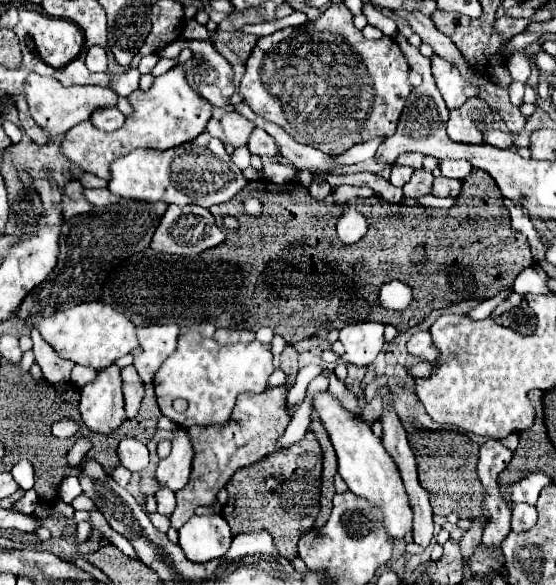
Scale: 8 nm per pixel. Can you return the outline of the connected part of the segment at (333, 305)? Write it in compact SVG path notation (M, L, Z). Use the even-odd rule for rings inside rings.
M473 169L471 175L463 181L463 189L461 189L461 195L457 197L457 205L451 207L451 209L425 209L425 207L407 207L403 203L397 203L397 205L391 205L387 203L385 199L381 197L369 197L369 199L351 199L349 201L349 207L357 209L369 223L369 229L365 233L363 239L359 239L357 243L353 245L345 245L339 237L337 237L337 231L335 231L335 225L337 225L337 217L329 213L329 207L325 207L327 203L325 201L317 201L309 195L309 191L291 181L291 183L285 183L285 185L273 185L269 181L249 181L231 201L227 203L221 203L221 205L215 205L211 207L211 215L217 219L217 223L221 225L221 219L223 215L233 215L239 219L241 227L237 231L225 231L225 241L213 249L207 249L199 255L169 255L169 253L157 253L153 249L145 249L143 253L135 253L131 255L121 267L119 271L115 273L115 277L111 279L109 285L105 285L105 291L103 291L103 297L101 301L103 303L109 303L113 309L117 309L119 313L127 315L135 327L145 327L145 325L159 325L159 323L175 323L179 327L187 327L187 329L195 329L199 323L213 323L215 327L225 327L225 329L251 329L251 331L257 331L259 327L271 327L275 331L275 335L281 335L289 345L295 345L303 339L309 339L313 335L317 335L319 329L343 329L343 325L351 325L351 323L359 323L359 321L379 321L379 323L391 323L393 317L395 317L395 325L399 327L405 327L405 329L411 329L415 325L419 325L423 319L429 317L429 313L433 309L445 309L457 301L463 301L463 299L491 299L495 297L497 293L501 291L507 291L507 289L513 289L513 281L515 277L527 269L527 267L533 267L535 265L535 259L531 257L531 251L529 251L529 241L523 233L519 231L513 231L511 229L511 217L509 217L509 211L503 207L503 195L499 193L499 187L495 185L493 177L487 173L487 171L481 171L481 169ZM249 197L255 197L257 201L261 201L263 205L263 211L259 215L247 215L245 209L243 209L243 203L249 199ZM413 243L425 243L425 251L427 251L427 261L421 265L421 273L417 275L415 269L407 263L407 257L411 255L413 251ZM391 279L411 279L411 287L413 287L413 301L411 305L405 309L405 311L387 311L381 307L379 303L379 287L383 283L389 283Z

